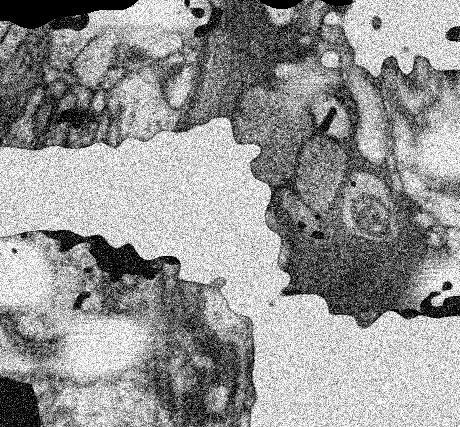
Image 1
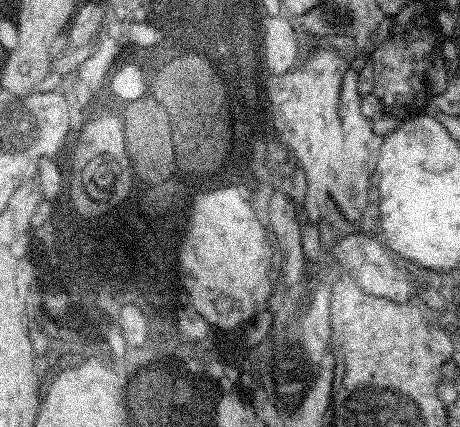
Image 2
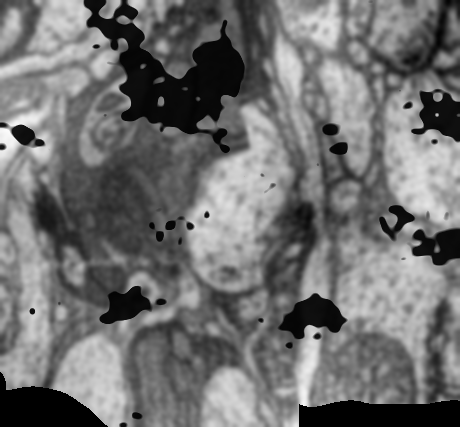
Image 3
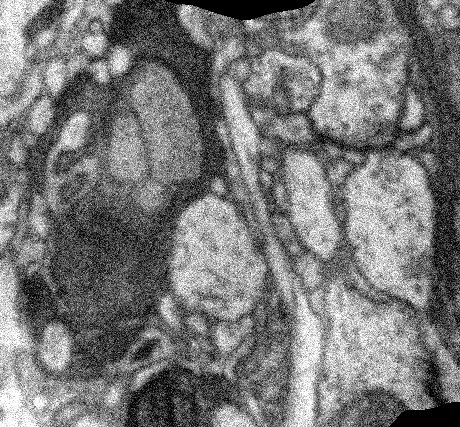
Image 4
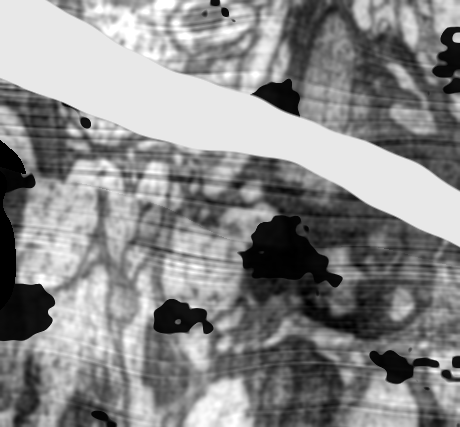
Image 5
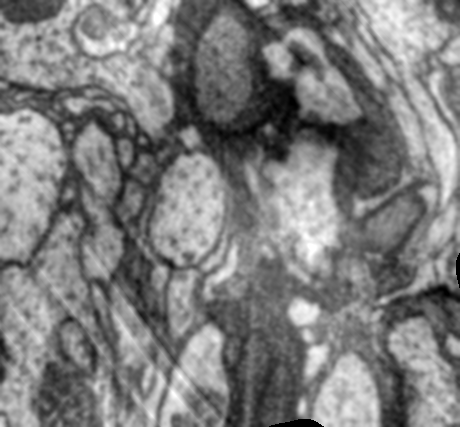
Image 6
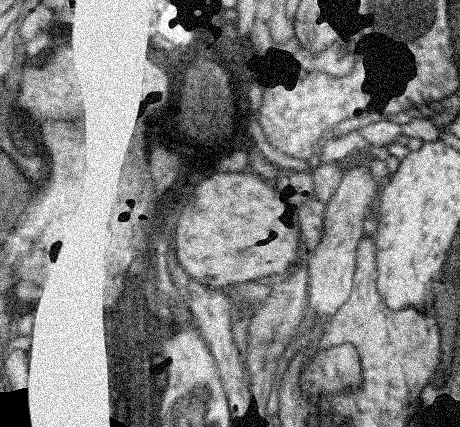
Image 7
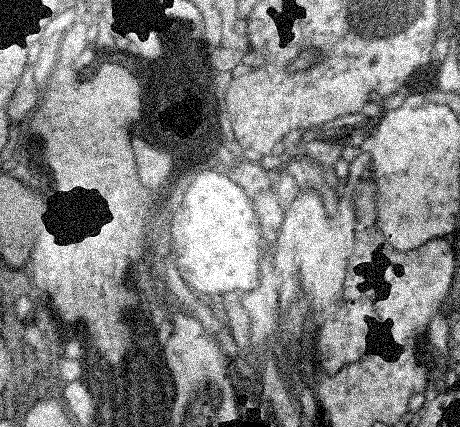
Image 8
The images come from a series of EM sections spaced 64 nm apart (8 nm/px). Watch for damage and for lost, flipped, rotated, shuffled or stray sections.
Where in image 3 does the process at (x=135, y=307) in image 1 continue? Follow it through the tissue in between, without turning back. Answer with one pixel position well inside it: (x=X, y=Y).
(x=335, y=167)

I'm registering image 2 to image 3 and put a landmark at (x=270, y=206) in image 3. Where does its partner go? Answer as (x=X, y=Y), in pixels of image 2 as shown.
(x=257, y=288)

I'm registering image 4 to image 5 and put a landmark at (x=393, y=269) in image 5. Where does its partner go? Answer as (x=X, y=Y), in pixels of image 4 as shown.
(x=61, y=309)

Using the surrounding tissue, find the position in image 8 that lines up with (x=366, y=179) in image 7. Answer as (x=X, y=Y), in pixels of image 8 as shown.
(x=320, y=179)

